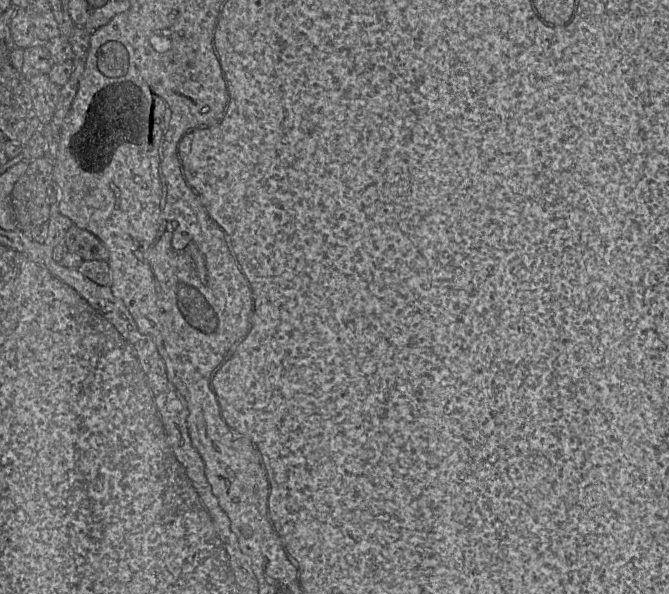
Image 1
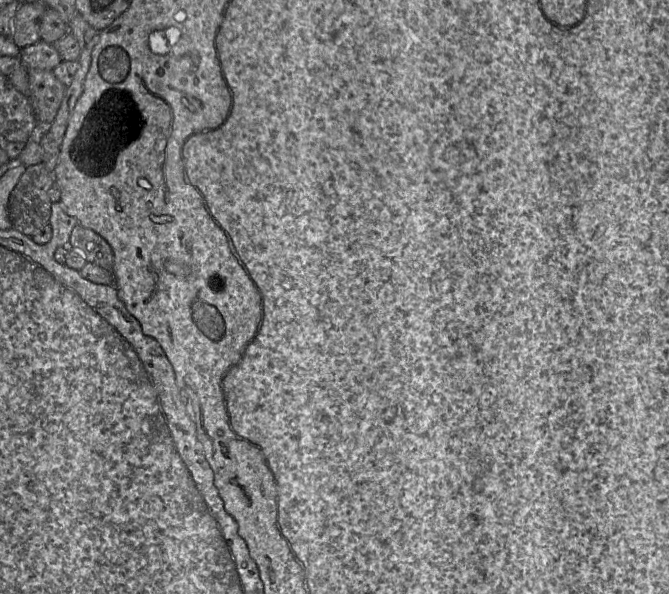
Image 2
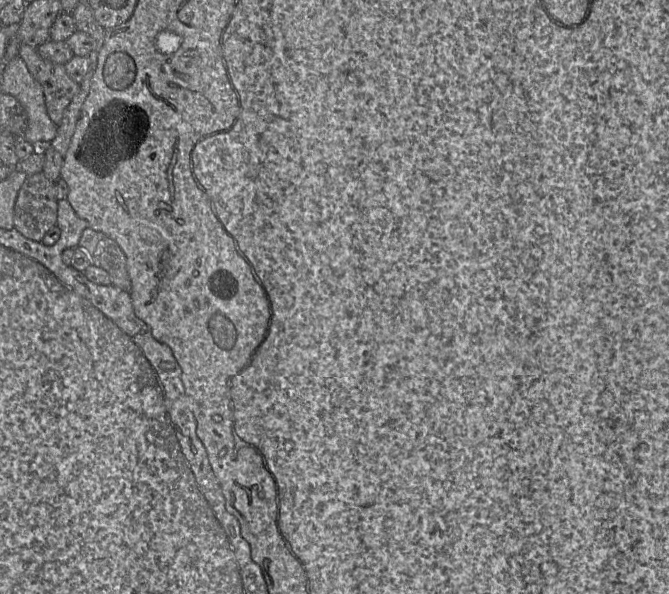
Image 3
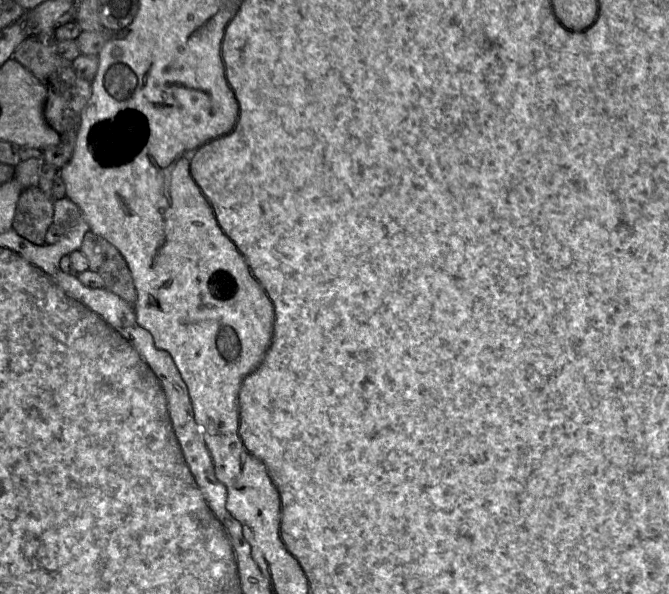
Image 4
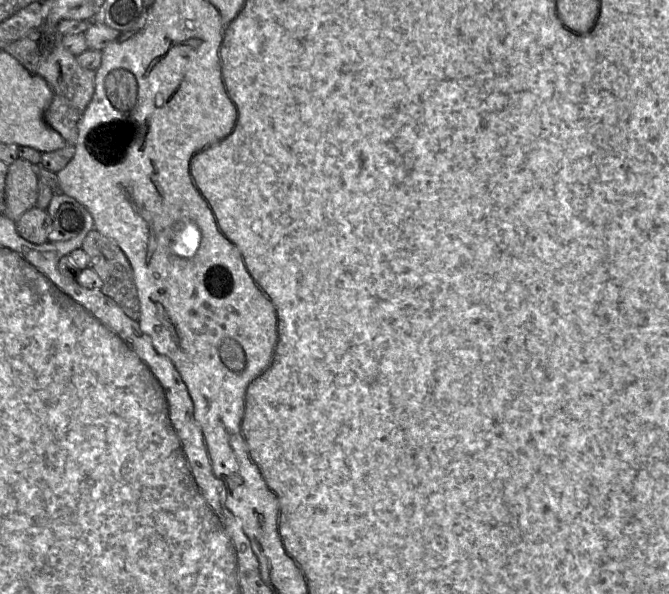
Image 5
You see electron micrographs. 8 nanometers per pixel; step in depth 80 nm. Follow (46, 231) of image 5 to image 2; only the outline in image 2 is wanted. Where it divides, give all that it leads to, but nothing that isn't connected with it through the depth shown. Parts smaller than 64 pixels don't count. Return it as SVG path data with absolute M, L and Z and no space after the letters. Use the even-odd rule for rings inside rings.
M44 164L26 167L9 196L12 228L31 238L49 225L52 202L48 191L54 182L53 173Z

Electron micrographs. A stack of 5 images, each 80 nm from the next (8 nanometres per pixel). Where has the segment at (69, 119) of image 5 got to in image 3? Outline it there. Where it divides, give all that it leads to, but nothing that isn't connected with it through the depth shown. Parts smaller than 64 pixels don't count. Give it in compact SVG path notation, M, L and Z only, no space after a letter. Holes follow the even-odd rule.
M20 44L19 57L43 89L46 111L55 125L62 121L65 110L80 90L80 84L66 73L63 64L43 59L37 47Z

